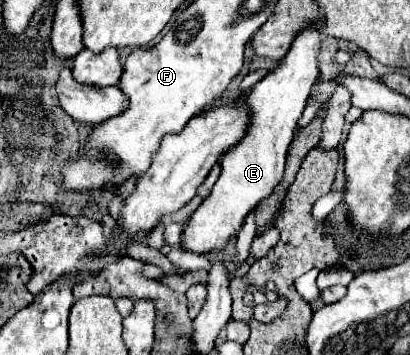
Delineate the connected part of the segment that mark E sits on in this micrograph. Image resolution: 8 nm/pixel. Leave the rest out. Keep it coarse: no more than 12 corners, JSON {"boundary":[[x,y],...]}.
{"boundary":[[302,27],[246,93],[246,135],[182,235],[220,251],[282,179],[320,77],[320,27]]}

